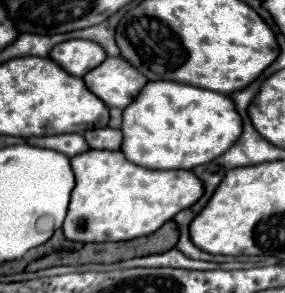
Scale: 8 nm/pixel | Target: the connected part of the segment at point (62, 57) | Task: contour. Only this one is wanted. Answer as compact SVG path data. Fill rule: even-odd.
M72 39L72 41L64 41L58 43L52 51L50 51L50 59L56 61L64 71L68 71L74 77L84 77L90 69L98 67L104 59L106 53L104 49L94 43L94 41L86 41L86 39Z

